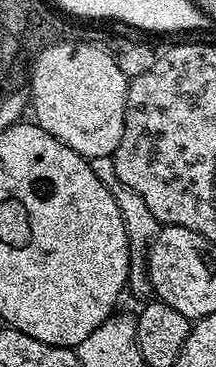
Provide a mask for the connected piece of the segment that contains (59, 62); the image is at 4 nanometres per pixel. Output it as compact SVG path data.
M59 41L37 53L30 64L30 111L46 133L87 160L113 156L120 148L126 117L129 79L118 69L115 54L92 43Z

